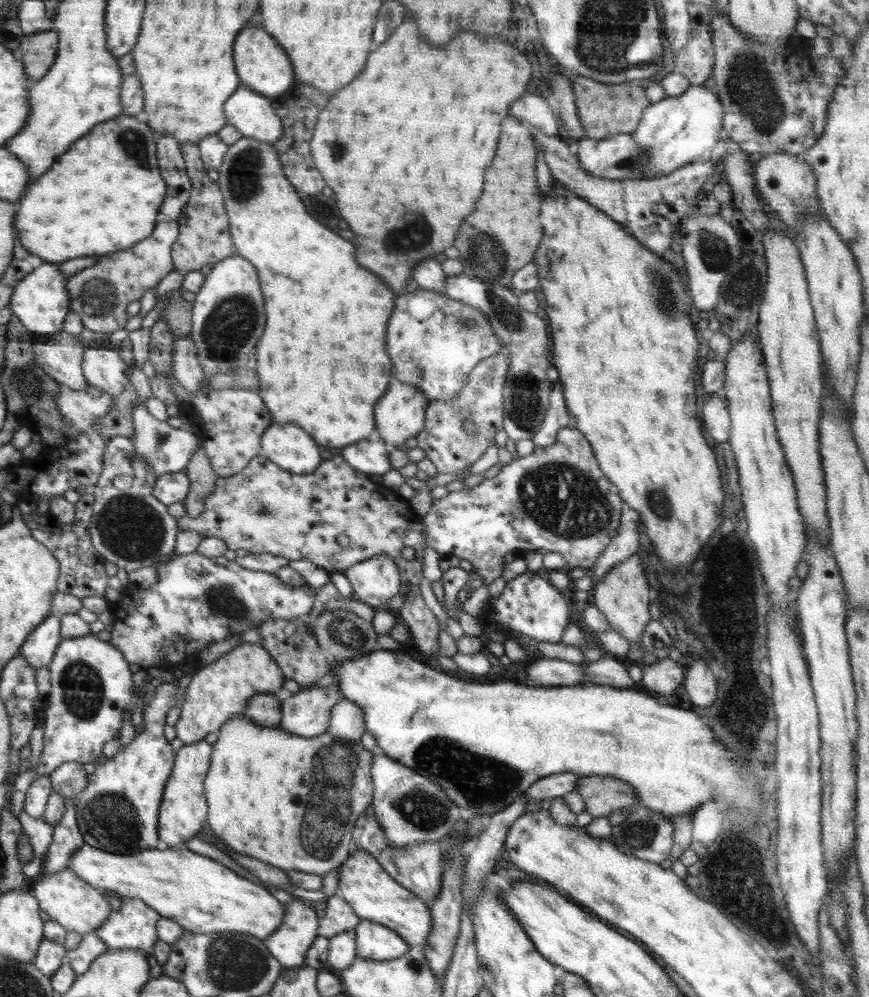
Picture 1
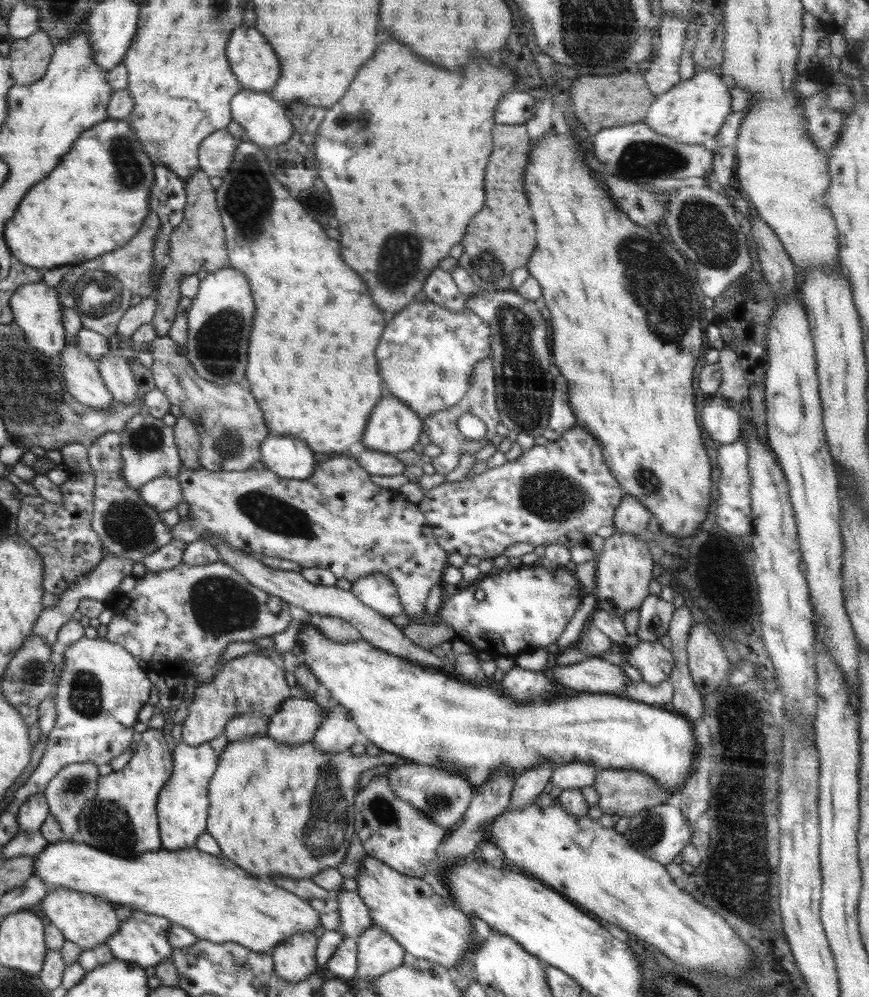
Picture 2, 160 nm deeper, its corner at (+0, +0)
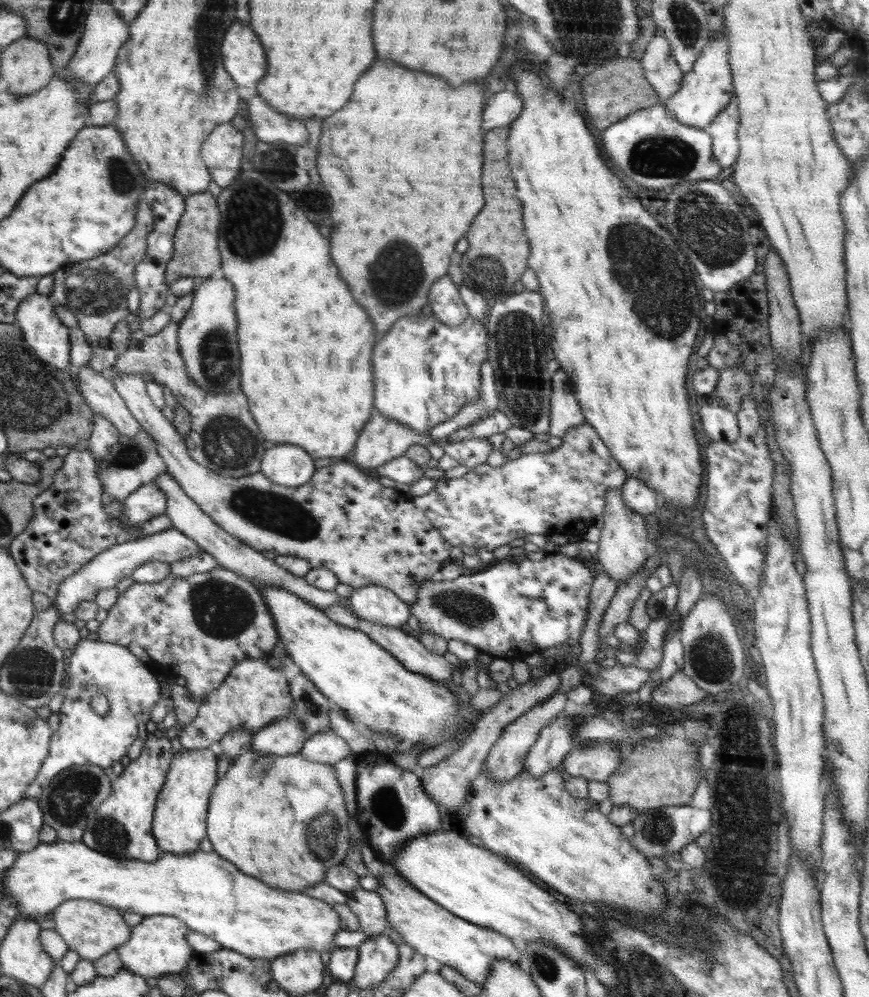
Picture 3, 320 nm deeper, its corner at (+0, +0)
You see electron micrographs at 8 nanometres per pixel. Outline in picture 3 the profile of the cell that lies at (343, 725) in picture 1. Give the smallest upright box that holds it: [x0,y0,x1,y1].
[299,729,354,765]

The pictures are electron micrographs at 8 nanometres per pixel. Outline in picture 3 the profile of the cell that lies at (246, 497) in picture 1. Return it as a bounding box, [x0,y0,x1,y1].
[112,370,452,605]

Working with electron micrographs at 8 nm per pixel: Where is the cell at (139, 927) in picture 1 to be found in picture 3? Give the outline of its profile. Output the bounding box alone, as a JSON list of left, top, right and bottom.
[118,915,192,977]

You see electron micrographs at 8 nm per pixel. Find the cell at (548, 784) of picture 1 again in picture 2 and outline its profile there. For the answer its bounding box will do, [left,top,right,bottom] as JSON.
[548,762,600,790]

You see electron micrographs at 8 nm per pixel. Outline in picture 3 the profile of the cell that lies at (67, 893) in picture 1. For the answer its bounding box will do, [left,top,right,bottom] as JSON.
[50,898,133,961]

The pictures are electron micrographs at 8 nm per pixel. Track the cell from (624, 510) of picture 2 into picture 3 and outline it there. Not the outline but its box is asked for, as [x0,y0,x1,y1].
[621,478,665,518]

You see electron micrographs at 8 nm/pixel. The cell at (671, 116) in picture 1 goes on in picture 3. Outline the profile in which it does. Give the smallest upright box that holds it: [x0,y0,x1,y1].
[662,28,734,129]

